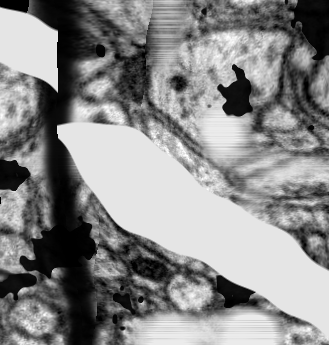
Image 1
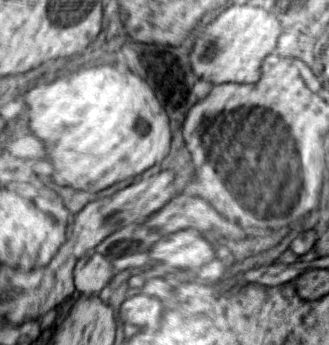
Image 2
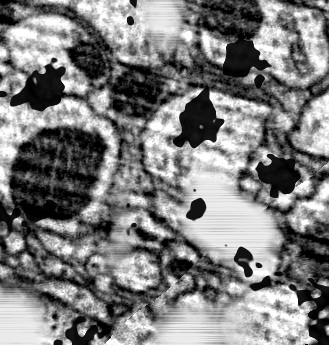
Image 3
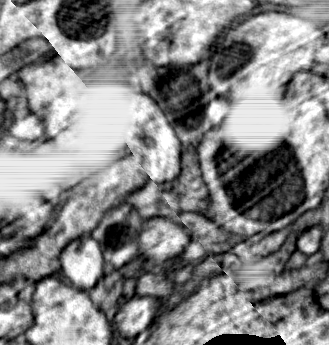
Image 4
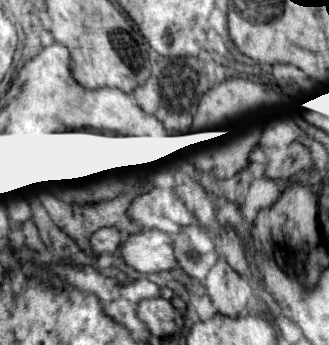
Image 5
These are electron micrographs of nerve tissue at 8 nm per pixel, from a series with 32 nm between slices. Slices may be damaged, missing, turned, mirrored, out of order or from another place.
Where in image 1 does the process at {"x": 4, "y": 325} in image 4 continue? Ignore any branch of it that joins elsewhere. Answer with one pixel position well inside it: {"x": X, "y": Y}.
{"x": 299, "y": 336}

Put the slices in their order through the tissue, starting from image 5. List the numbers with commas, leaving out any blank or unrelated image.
5, 3, 4, 1, 2

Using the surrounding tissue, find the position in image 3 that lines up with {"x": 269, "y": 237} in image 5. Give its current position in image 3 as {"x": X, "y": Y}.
{"x": 309, "y": 218}

